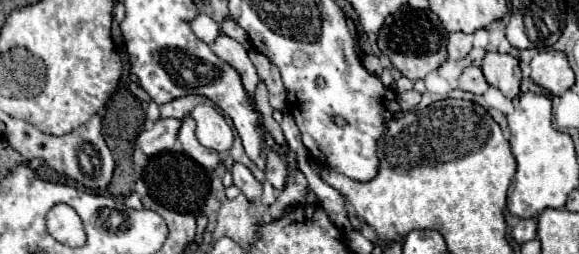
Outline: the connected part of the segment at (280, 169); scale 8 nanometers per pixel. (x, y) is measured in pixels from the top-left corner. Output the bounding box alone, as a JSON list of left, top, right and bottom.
[263,149,287,189]

